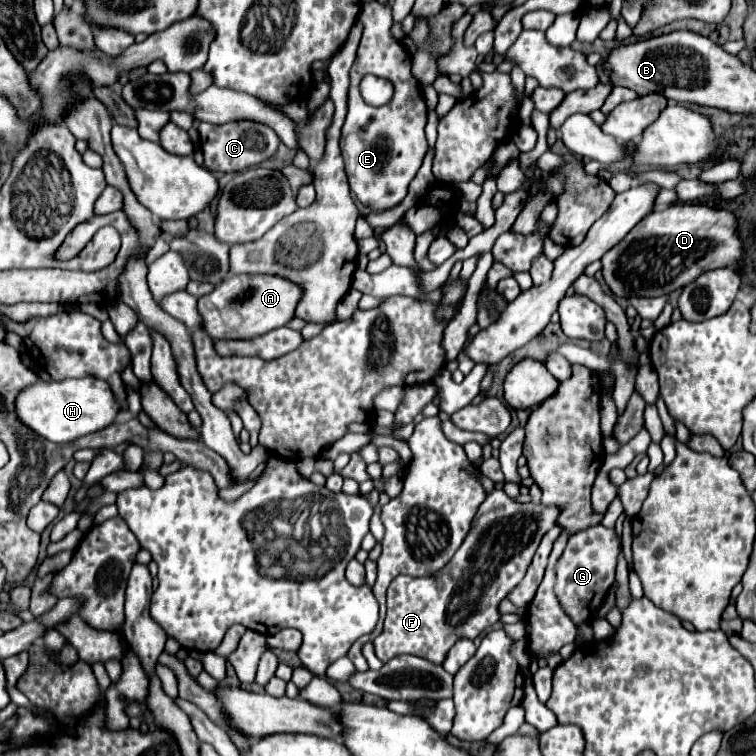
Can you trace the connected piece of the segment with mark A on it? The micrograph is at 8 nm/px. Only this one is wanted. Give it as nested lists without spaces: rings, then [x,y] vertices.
[[[239,274],[229,276],[211,294],[199,298],[205,332],[215,340],[255,338],[291,322],[295,308],[303,296],[299,284],[277,274]]]

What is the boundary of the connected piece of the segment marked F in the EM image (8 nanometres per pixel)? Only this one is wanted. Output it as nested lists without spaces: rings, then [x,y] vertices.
[[[491,490],[483,504],[479,506],[471,530],[453,556],[453,560],[437,572],[437,576],[429,578],[411,578],[411,576],[397,576],[393,578],[389,590],[386,592],[387,612],[384,620],[383,632],[373,640],[375,654],[381,662],[397,654],[415,654],[433,664],[441,664],[453,642],[459,638],[475,638],[487,626],[493,626],[499,620],[497,606],[499,602],[513,590],[513,586],[525,576],[525,570],[547,530],[555,526],[559,510],[555,506],[541,506],[541,504],[507,504],[509,498],[503,490]]]

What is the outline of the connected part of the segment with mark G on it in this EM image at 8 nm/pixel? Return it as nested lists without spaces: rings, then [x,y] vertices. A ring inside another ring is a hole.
[[[603,524],[591,526],[583,532],[577,532],[569,538],[557,566],[555,566],[555,594],[561,608],[573,620],[573,624],[593,622],[597,610],[603,606],[609,588],[615,582],[615,564],[619,554],[619,540],[615,530],[605,528]]]

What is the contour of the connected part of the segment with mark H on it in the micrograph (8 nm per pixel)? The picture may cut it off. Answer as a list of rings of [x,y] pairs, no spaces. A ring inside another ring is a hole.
[[[91,376],[67,378],[59,382],[37,382],[17,396],[17,416],[21,422],[55,444],[67,444],[85,434],[99,432],[111,426],[119,412],[121,404],[117,402],[111,386],[105,380]]]

